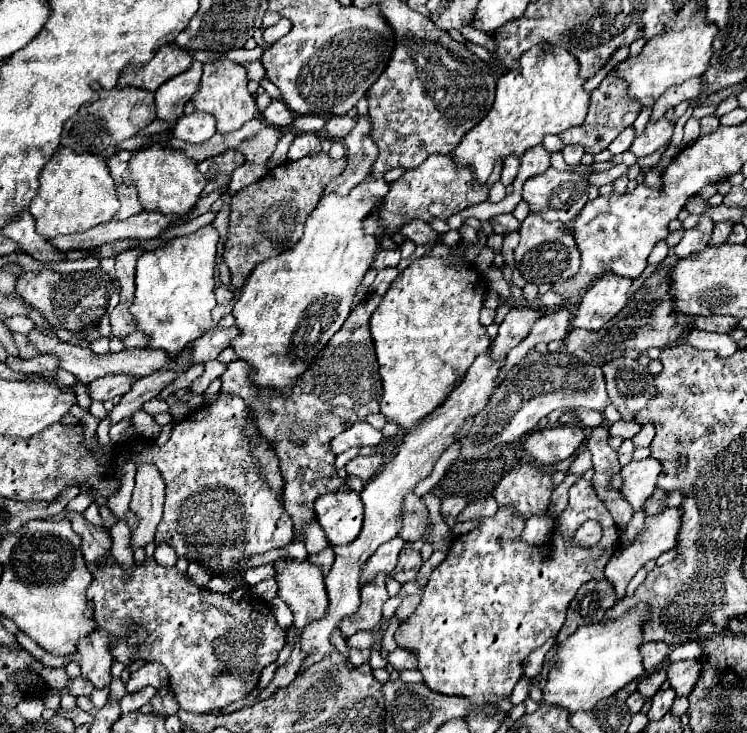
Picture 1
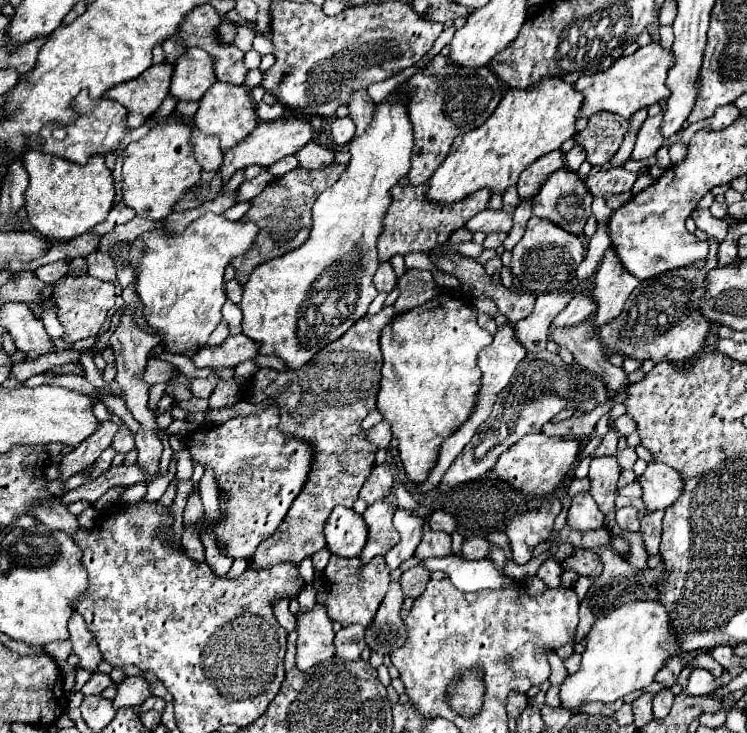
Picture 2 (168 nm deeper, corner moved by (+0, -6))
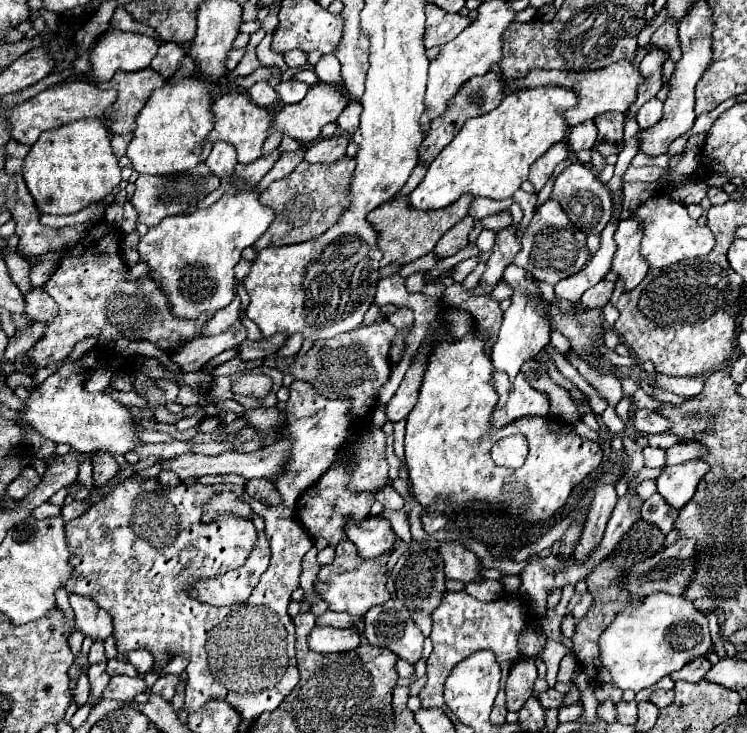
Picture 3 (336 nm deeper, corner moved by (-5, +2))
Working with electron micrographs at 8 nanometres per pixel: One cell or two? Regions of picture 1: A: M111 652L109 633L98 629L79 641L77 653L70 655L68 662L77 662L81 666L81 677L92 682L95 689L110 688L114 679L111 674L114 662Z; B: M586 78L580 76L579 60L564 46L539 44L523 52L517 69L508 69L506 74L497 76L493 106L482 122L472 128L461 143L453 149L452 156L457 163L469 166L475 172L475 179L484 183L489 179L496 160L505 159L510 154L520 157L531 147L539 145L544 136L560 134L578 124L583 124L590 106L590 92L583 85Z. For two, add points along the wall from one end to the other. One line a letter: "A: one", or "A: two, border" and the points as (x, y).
A: one
B: one

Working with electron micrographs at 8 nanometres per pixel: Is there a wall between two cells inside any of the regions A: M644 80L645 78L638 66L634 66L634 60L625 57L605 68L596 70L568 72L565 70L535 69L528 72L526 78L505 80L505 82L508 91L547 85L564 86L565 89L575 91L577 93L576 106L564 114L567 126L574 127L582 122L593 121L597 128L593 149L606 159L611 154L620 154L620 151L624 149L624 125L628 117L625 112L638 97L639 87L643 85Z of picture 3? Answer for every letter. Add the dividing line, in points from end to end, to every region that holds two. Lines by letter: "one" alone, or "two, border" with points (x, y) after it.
A: two, border (624, 113), (622, 111), (603, 112), (599, 113), (593, 120)

